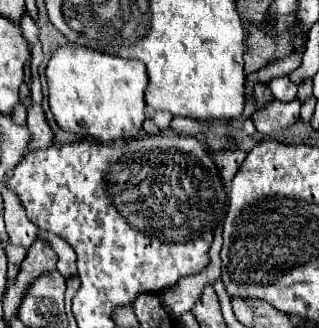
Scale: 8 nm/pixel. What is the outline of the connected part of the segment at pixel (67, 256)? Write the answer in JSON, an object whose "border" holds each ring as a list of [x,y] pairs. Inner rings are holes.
{"border":[[[39,230],[39,238],[49,240],[49,244],[53,246],[53,250],[57,252],[57,270],[65,278],[73,276],[73,262],[75,262],[73,248],[71,248],[71,246],[69,246],[61,236],[57,236],[57,234],[53,234],[53,232],[47,232],[47,230]]]}

